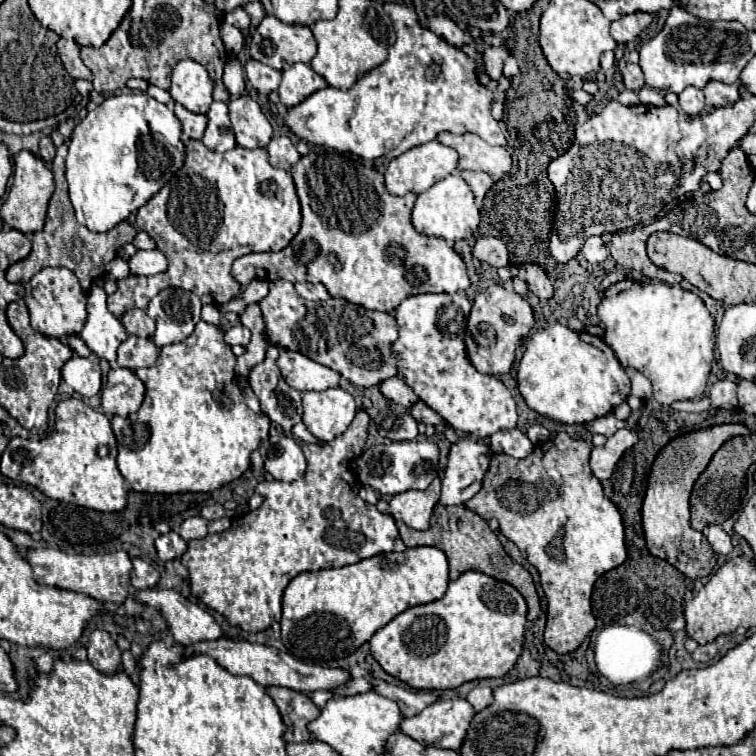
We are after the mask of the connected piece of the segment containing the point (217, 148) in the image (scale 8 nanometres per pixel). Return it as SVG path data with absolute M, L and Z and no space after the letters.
M212 102L208 110L208 126L204 132L204 146L214 150L214 152L226 152L236 146L234 140L234 130L228 118L228 106L226 102Z

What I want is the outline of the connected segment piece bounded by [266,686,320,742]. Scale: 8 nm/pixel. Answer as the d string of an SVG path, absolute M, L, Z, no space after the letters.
M270 686L266 690L288 726L288 732L284 736L286 742L310 742L312 734L308 730L308 724L320 716L320 708L304 692L294 692L282 686Z

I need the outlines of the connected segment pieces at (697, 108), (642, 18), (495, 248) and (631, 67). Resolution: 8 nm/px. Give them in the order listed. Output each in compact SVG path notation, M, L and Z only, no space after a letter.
M684 88L680 94L678 94L678 104L680 108L688 114L688 116L696 116L704 110L704 96L702 96L702 90L700 88Z
M634 12L634 14L626 14L620 20L610 24L610 36L616 42L632 42L640 36L640 32L650 24L652 16L646 12Z
M482 236L476 240L474 248L472 248L472 254L474 258L494 266L494 268L500 268L500 266L508 266L508 248L502 240L494 238L494 236Z
M626 64L624 66L622 82L624 82L624 88L634 90L634 92L638 92L644 86L644 76L642 76L642 70L638 68L638 64Z

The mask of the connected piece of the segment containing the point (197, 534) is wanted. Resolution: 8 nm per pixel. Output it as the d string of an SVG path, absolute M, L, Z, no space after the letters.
M194 516L182 522L180 526L180 536L184 540L194 540L194 538L204 538L208 534L208 520L204 520L202 516Z

